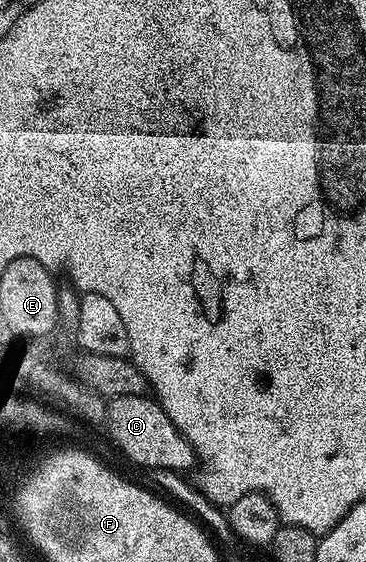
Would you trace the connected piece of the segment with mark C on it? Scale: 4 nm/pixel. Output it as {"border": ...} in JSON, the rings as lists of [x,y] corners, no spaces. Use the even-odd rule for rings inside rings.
{"border":[[[120,396],[109,399],[106,407],[105,429],[110,429],[110,438],[118,445],[118,450],[130,462],[138,466],[147,466],[152,472],[177,471],[187,472],[196,463],[196,455],[192,444],[168,420],[162,405],[153,397]]]}

